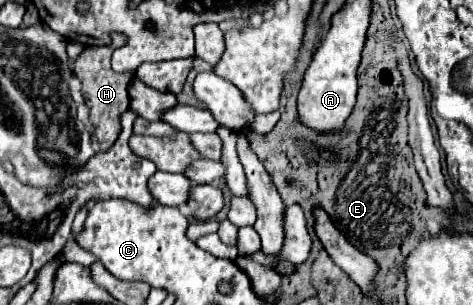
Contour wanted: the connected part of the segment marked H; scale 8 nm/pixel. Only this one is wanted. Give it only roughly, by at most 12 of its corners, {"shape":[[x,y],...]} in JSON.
{"shape":[[88,46],[72,62],[90,124],[108,150],[128,110],[132,74],[110,68],[110,50]]}

